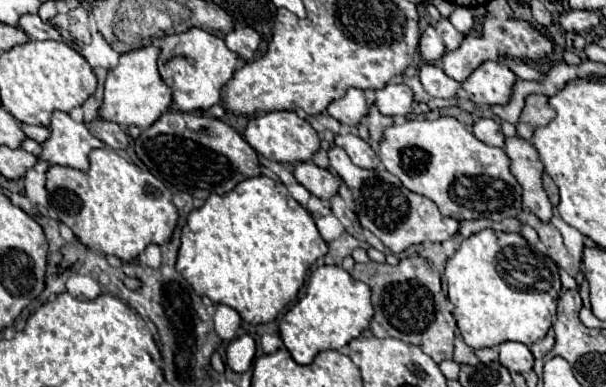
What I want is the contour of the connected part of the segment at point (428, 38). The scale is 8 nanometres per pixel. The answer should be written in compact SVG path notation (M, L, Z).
M431 25L421 35L419 51L421 51L421 55L423 55L425 61L435 61L435 59L443 57L443 53L445 53L445 45L443 45L441 37L437 35L437 31Z

